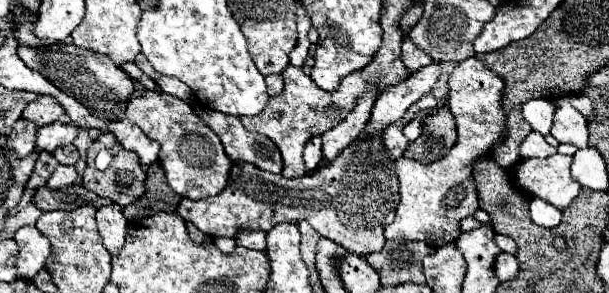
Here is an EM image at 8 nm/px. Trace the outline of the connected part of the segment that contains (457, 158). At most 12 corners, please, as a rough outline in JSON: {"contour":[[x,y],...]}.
{"contour":[[477,57],[449,77],[459,139],[395,161],[387,239],[431,247],[479,209],[473,163],[507,137],[503,79]]}

